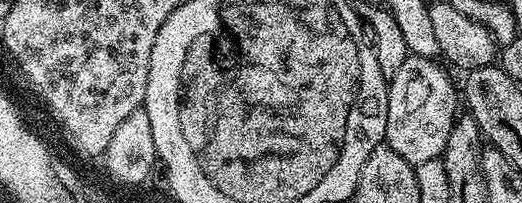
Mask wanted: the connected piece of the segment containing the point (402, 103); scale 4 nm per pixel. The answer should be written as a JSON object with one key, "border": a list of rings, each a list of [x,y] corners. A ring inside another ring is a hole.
{"border":[[[410,55],[389,79],[385,144],[393,147],[393,151],[397,151],[397,155],[410,165],[417,166],[429,163],[429,159],[442,158],[449,143],[449,131],[457,116],[457,85],[451,82],[446,71],[438,60]]]}

